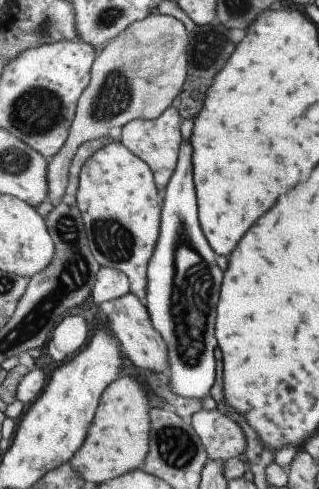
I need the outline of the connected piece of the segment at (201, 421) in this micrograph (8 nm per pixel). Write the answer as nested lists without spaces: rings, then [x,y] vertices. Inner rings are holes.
[[[201,408],[189,421],[200,437],[208,458],[227,461],[245,452],[247,445],[244,431],[237,422],[219,409]]]

